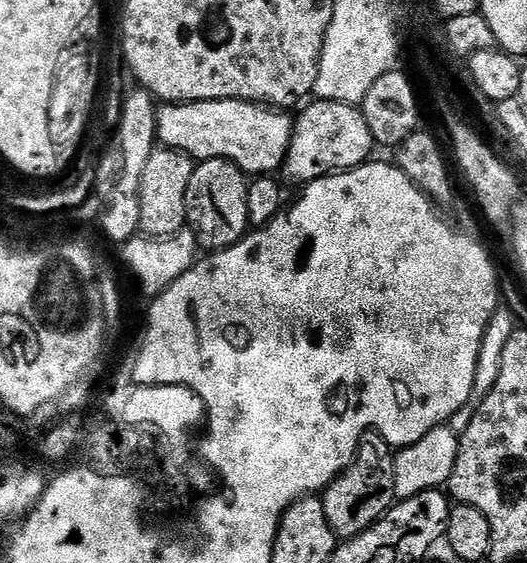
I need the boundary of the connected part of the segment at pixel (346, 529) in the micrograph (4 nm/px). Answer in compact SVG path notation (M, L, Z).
M373 430L364 433L356 451L356 457L351 466L338 477L329 488L324 489L322 499L326 510L326 522L330 522L330 530L341 540L353 540L356 535L362 534L368 527L374 526L397 502L396 487L394 486L394 449L379 432Z

